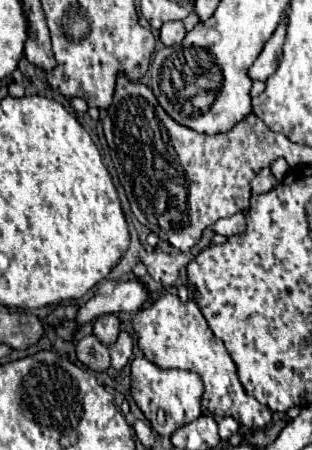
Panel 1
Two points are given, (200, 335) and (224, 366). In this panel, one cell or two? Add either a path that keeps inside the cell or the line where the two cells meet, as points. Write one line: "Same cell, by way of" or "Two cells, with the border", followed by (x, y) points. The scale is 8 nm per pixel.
Same cell, by way of (216, 362)

